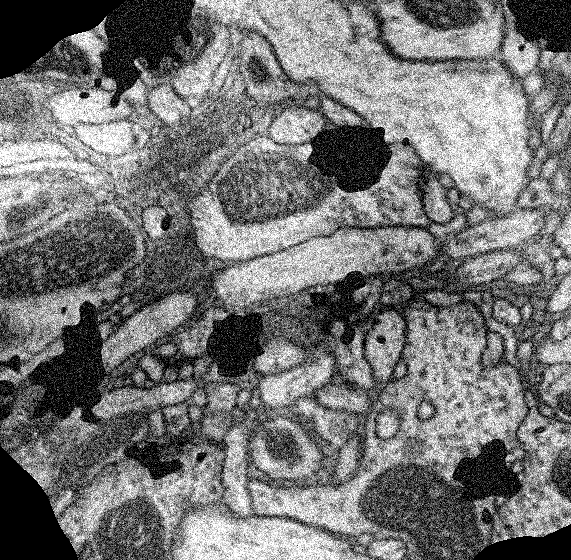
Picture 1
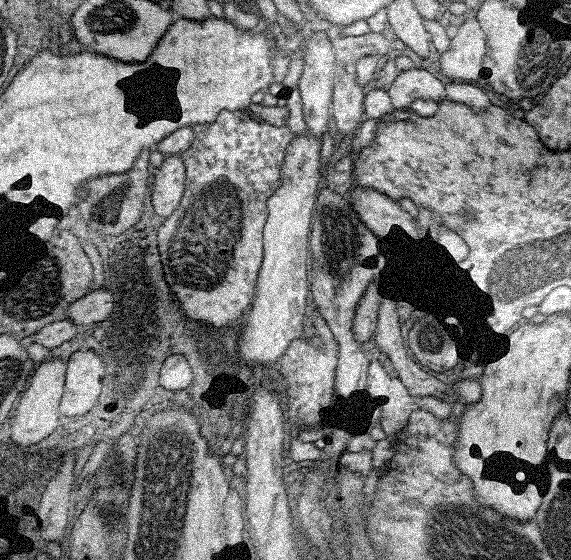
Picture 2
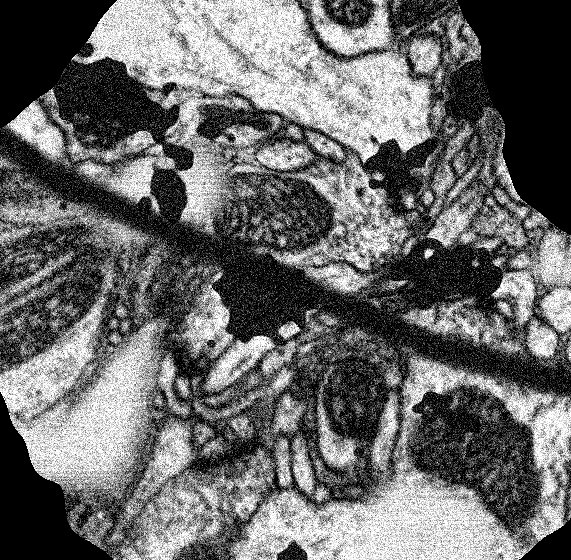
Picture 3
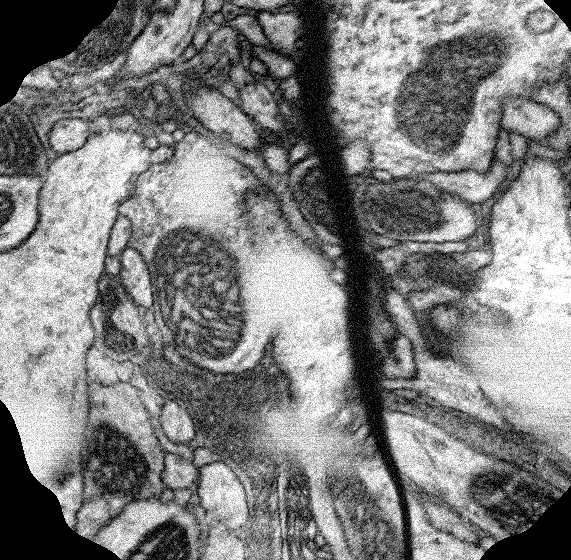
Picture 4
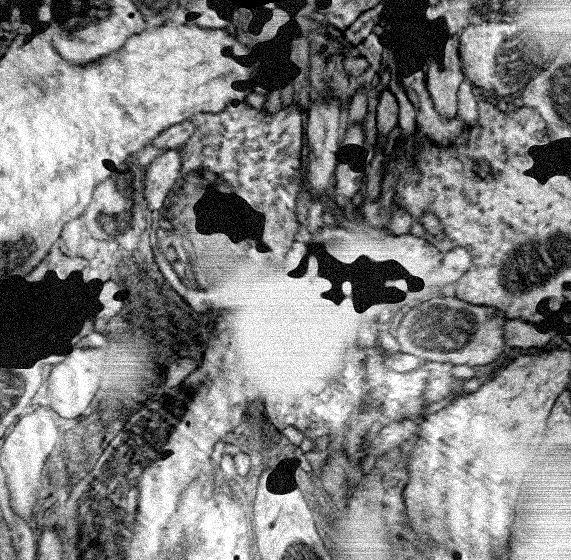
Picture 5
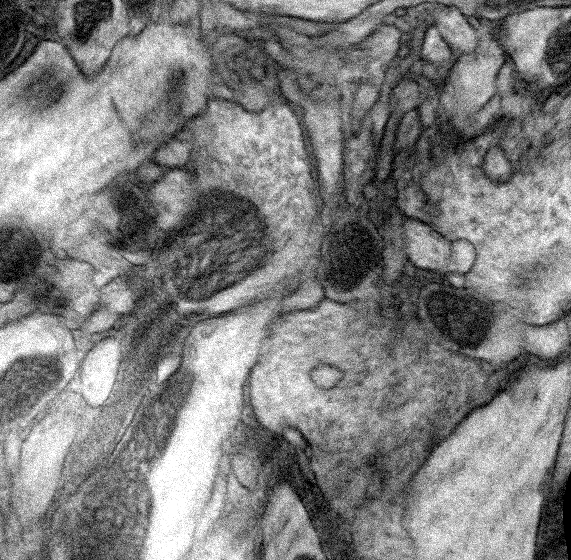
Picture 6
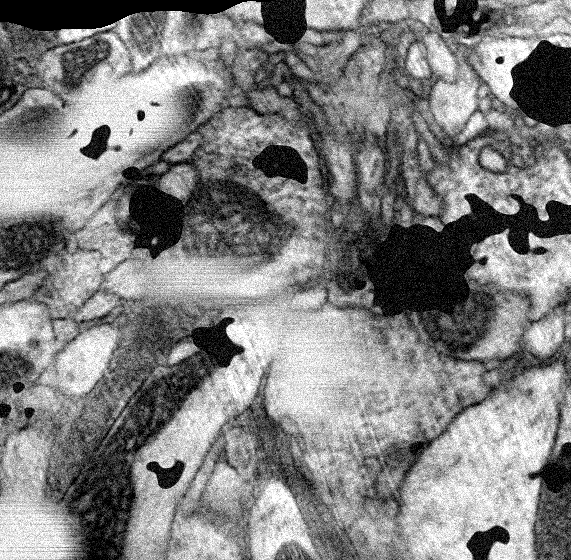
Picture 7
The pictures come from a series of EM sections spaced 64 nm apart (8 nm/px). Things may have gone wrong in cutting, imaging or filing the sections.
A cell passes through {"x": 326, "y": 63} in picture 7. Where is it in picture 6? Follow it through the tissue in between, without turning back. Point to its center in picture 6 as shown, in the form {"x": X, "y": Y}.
{"x": 359, "y": 29}

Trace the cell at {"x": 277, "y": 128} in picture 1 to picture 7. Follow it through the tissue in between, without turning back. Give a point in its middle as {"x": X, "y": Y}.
{"x": 176, "y": 186}

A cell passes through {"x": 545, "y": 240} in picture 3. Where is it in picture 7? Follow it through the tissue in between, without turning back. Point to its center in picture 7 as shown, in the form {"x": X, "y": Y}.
{"x": 444, "y": 64}

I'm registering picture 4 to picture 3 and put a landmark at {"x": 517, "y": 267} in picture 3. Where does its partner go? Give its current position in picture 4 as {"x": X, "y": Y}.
{"x": 261, "y": 29}

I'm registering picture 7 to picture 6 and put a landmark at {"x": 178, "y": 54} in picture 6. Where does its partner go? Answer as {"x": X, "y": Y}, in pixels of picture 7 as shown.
{"x": 194, "y": 77}

